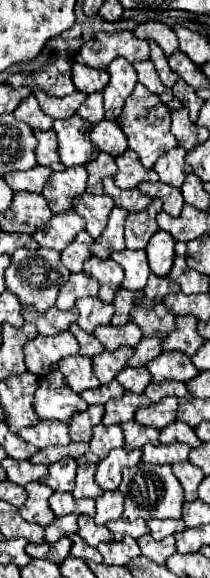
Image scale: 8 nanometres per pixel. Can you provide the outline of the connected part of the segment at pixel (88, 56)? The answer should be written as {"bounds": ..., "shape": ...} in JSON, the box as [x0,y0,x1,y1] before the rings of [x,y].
{"bounds":[80,30,150,68],"shape":[[[124,30],[120,34],[96,34],[80,50],[80,56],[90,68],[108,68],[108,64],[118,56],[126,58],[128,62],[148,60],[150,48],[148,42],[142,42],[134,38],[132,32]]]}

